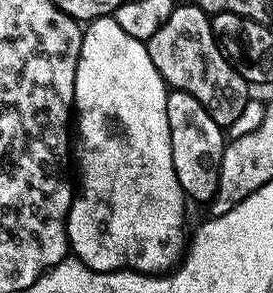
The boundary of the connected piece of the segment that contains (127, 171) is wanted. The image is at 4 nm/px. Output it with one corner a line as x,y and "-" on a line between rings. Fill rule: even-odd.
115,16
87,22
80,38
74,102
78,118
74,129
80,132
84,149
74,153
75,160
76,157
80,160
80,185
78,181
68,212
68,248
71,256
88,269
99,273
131,269
137,273
160,275
164,273
160,265
171,270
173,267
168,261
176,265
172,257
181,260
176,245
185,248
186,229
176,229
176,225
186,225
186,196
175,175
171,155
170,122
166,111
169,92
169,86
165,85
158,67
154,67
150,59
147,44
134,39
134,35
126,35
126,31
118,27

